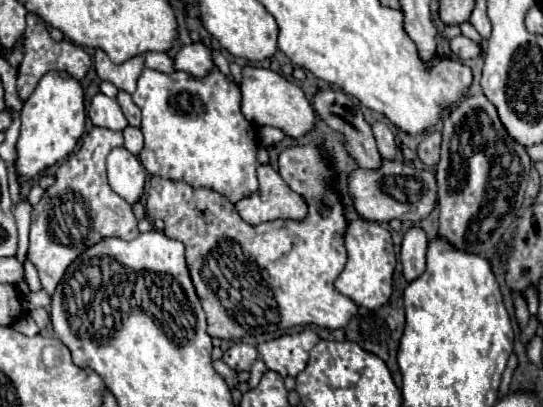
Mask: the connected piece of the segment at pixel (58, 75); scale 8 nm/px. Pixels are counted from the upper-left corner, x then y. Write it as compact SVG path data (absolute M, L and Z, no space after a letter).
M48 72L32 92L32 96L24 102L20 110L22 128L20 138L16 142L16 176L18 182L24 184L34 176L40 176L46 168L64 160L78 144L84 134L86 112L84 112L84 92L78 80L64 72Z

